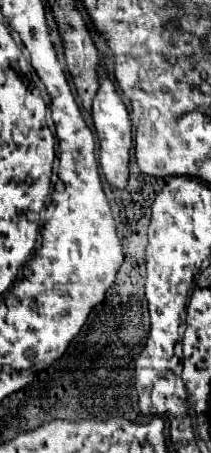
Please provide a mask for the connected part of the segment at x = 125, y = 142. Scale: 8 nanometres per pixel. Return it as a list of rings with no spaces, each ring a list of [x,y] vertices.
[[[99,67],[99,81],[101,81],[101,89],[93,99],[93,125],[99,137],[99,161],[101,161],[101,169],[103,175],[107,179],[107,183],[111,185],[111,189],[125,189],[127,181],[129,181],[129,149],[131,149],[131,121],[129,121],[129,113],[121,101],[121,97],[117,95],[113,83],[107,79],[105,71]]]

